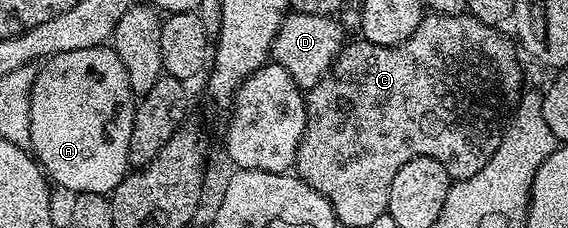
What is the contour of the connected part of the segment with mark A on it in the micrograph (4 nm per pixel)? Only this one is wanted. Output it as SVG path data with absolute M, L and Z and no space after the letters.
M107 44L94 45L59 53L43 68L36 74L30 98L31 152L45 174L55 184L57 181L62 188L69 189L69 194L111 194L130 172L130 131L134 127L138 100L130 87L130 75L126 75L126 67L122 67L122 59L118 59L115 49Z

